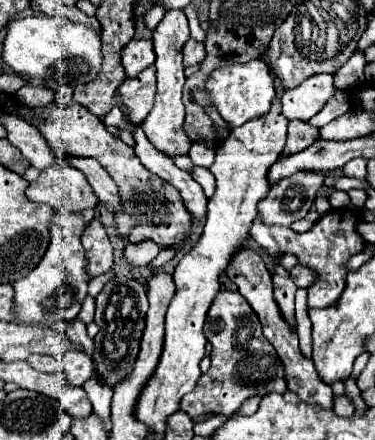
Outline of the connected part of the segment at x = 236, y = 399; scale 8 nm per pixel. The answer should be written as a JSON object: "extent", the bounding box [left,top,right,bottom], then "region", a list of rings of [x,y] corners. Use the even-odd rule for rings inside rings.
{"extent":[179,290,287,420],"region":[[[221,290],[215,296],[209,308],[209,316],[205,320],[205,336],[213,346],[211,368],[199,378],[197,388],[189,392],[179,404],[179,410],[191,416],[193,420],[217,414],[231,416],[241,408],[241,404],[247,398],[267,396],[269,392],[287,390],[285,372],[279,370],[281,360],[275,348],[269,344],[269,340],[265,340],[257,314],[239,292]],[[273,366],[277,370],[273,370]],[[259,370],[269,370],[269,374],[257,374]]]}

